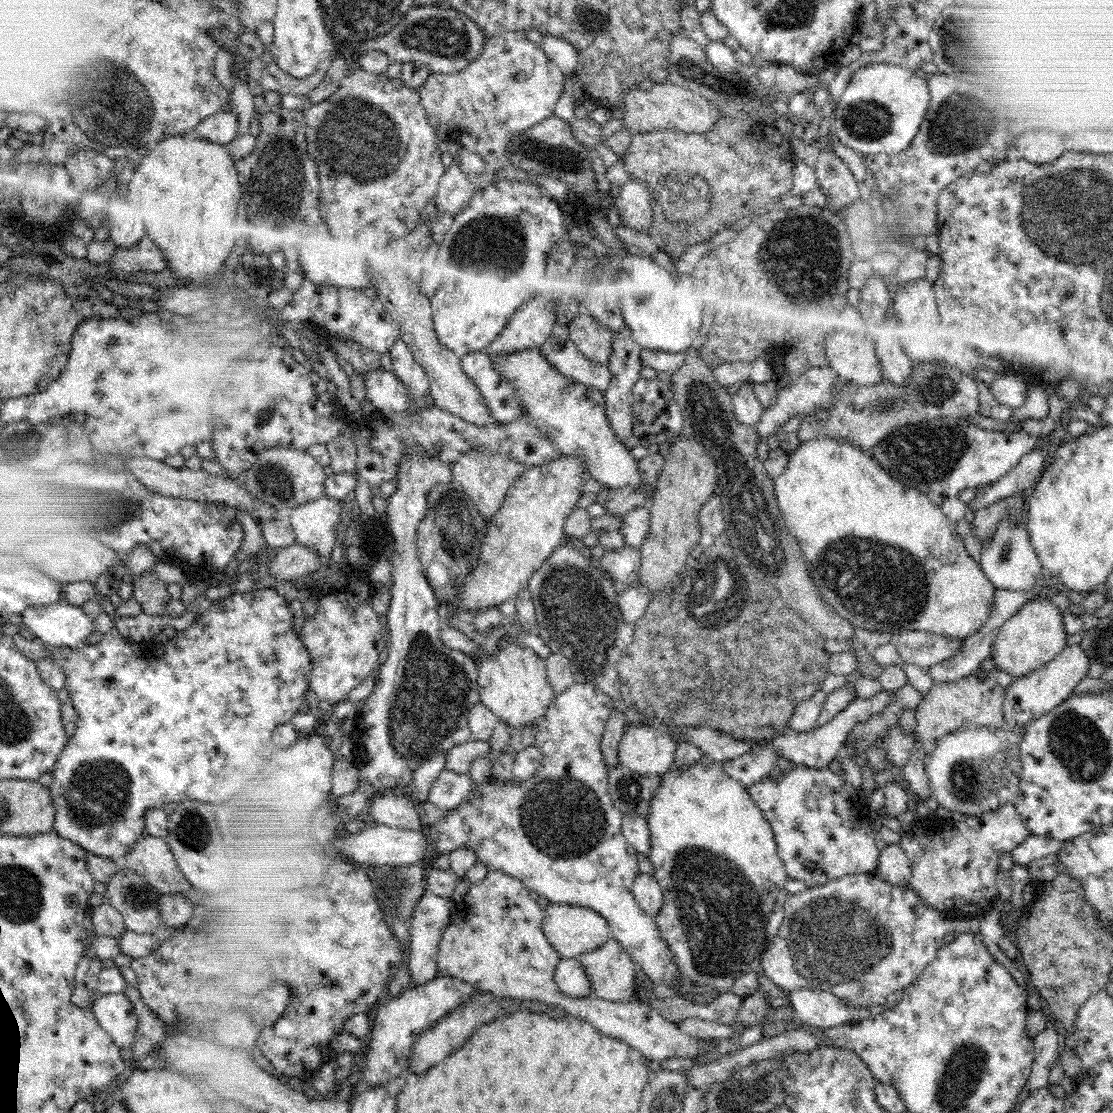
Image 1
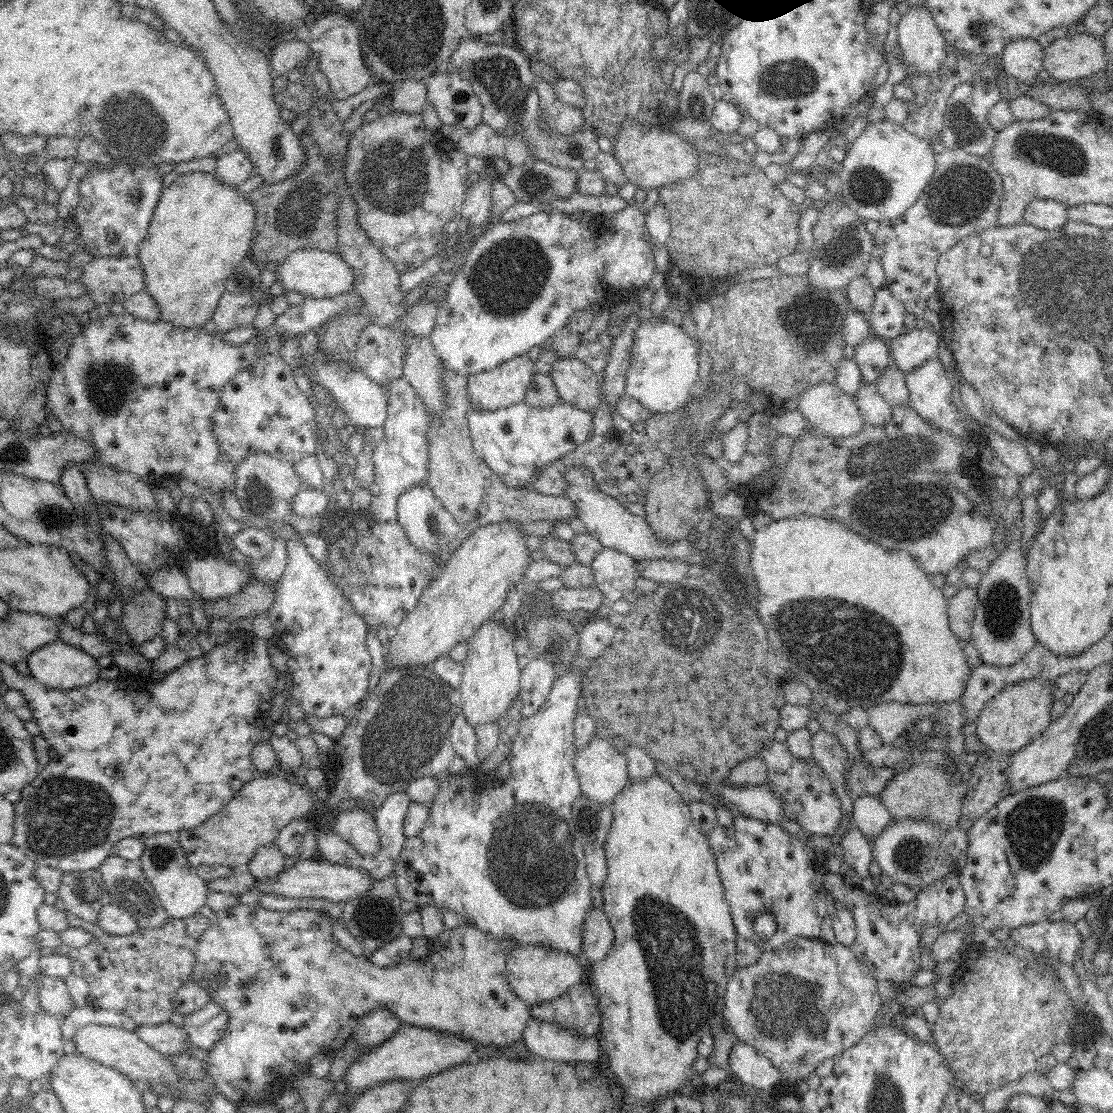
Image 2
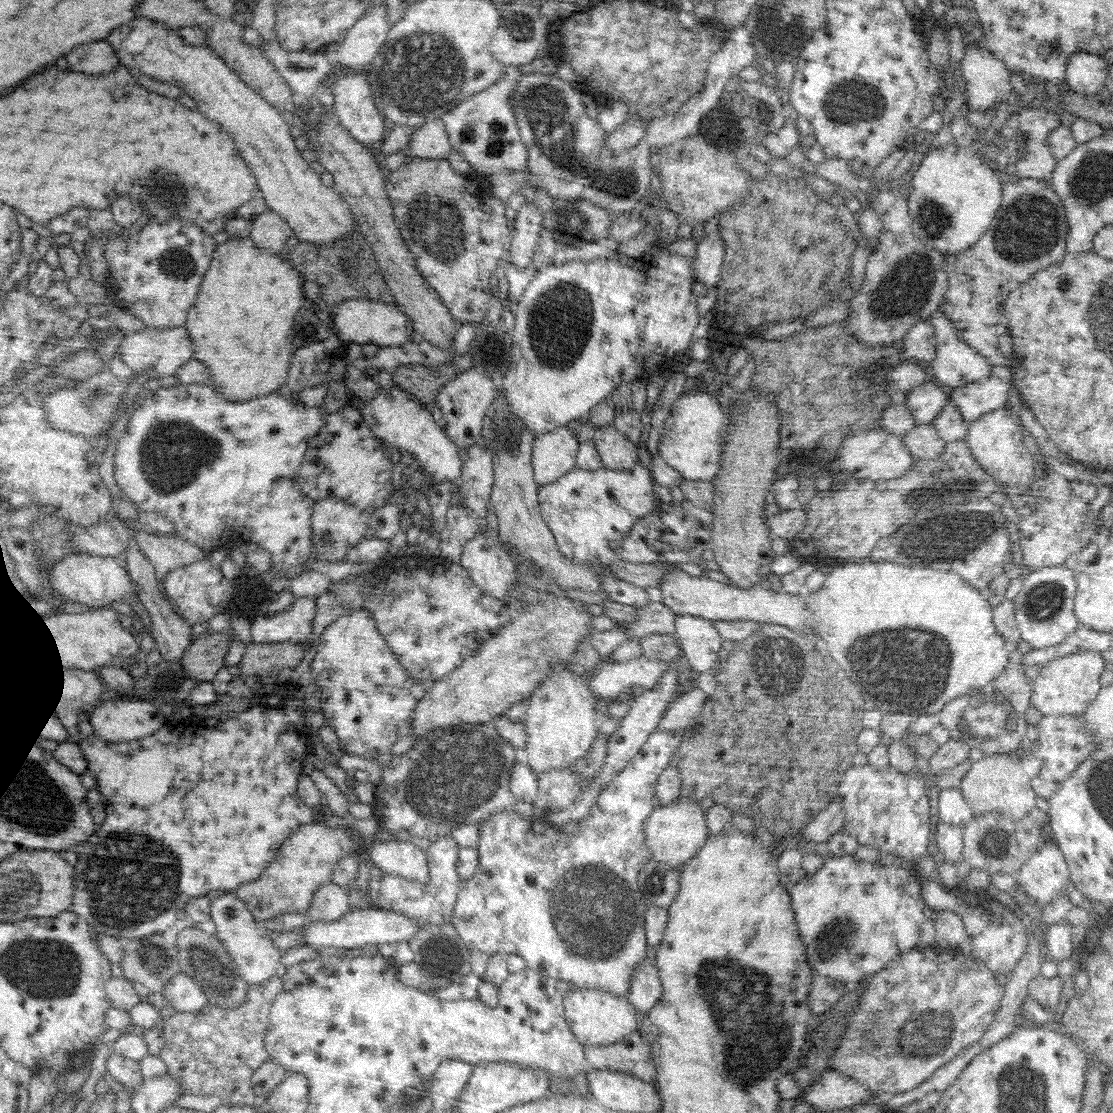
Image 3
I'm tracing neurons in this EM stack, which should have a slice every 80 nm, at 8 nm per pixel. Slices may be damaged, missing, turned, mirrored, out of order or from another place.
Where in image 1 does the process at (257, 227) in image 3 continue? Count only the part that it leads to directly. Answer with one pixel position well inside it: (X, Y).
(222, 129)

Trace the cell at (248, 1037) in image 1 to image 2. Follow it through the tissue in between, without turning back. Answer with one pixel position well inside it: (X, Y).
(169, 1039)

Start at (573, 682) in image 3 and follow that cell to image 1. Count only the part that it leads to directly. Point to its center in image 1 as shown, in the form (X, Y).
(513, 684)

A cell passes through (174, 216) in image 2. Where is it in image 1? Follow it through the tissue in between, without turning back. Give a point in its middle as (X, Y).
(180, 201)

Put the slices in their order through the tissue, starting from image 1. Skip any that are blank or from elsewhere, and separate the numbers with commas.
1, 2, 3

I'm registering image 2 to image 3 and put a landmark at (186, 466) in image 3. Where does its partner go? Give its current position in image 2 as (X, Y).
(123, 396)

